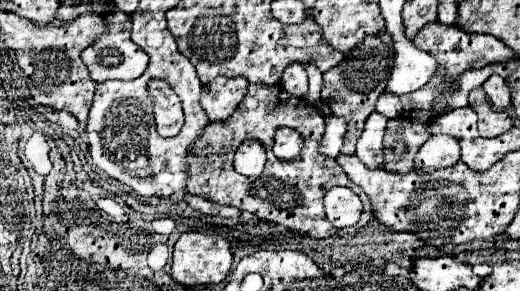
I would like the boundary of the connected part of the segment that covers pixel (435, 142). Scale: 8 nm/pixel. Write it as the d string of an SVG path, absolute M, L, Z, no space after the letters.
M431 135L419 149L415 157L415 169L433 171L451 167L459 161L459 141L449 135Z

